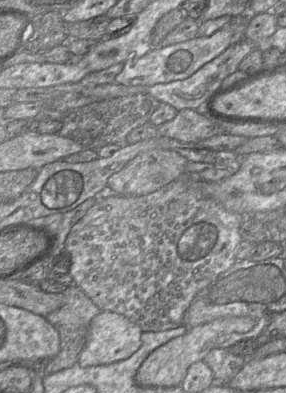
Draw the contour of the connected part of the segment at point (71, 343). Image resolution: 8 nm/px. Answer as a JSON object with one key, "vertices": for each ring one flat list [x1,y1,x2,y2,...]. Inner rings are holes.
{"vertices":[[67,286,63,291,63,296,61,307,46,316,47,321,50,322,59,333,59,352,49,360,41,360,38,365,27,366,31,371,48,375,72,367,78,363,80,354,87,341,90,322,101,311,77,286]]}

